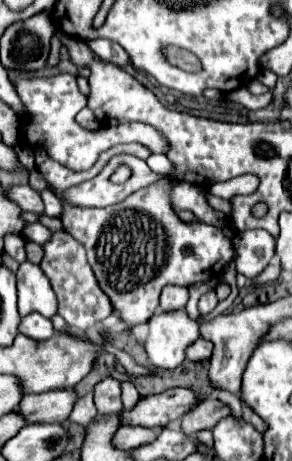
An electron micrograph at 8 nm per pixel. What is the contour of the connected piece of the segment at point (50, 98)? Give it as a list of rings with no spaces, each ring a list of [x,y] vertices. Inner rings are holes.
[[[58,74],[52,78],[34,78],[34,80],[18,80],[16,92],[22,98],[28,116],[22,118],[20,128],[20,144],[24,146],[44,146],[52,160],[60,162],[70,170],[88,170],[100,156],[100,152],[116,146],[116,144],[138,142],[144,144],[154,154],[168,152],[168,140],[160,136],[156,128],[142,122],[120,124],[114,128],[100,128],[100,130],[84,130],[76,124],[74,116],[86,106],[86,96],[78,90],[76,76],[72,74]]]

